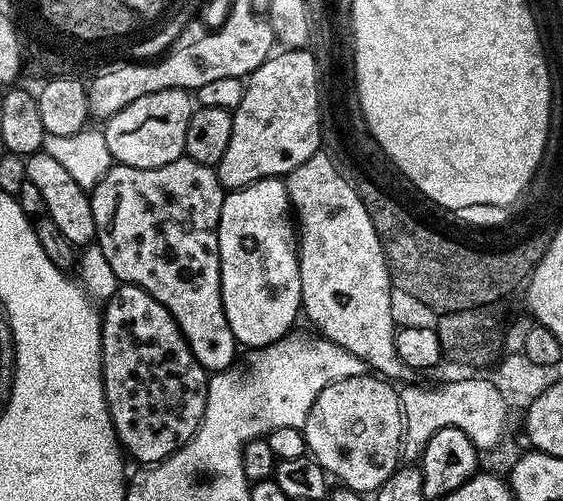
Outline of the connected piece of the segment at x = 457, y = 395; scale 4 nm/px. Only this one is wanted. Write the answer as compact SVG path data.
M476 375L471 379L441 384L409 383L400 390L403 418L403 453L406 458L420 458L435 431L443 427L455 427L471 439L479 451L493 449L505 437L509 429L511 408L496 390L488 376Z

